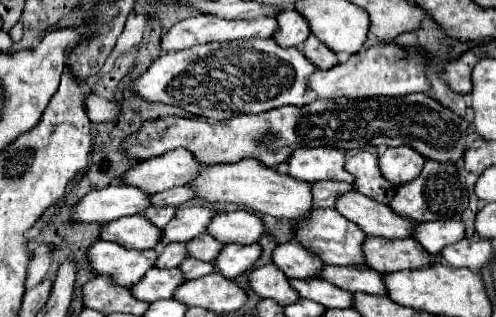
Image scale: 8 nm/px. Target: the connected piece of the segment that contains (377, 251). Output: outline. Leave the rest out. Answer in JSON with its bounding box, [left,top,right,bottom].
[363,237,441,273]

